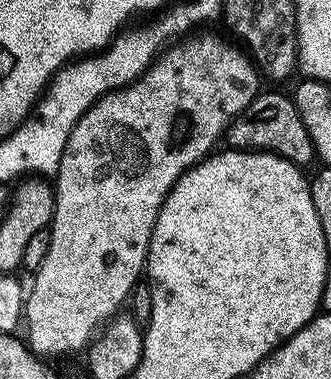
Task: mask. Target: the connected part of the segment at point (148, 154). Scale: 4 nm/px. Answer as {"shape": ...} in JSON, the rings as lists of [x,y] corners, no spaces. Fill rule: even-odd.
{"shape":[[[203,35],[192,36],[190,39],[168,48],[159,60],[148,69],[146,75],[140,81],[135,82],[130,89],[118,89],[115,93],[110,93],[107,97],[101,98],[84,115],[81,123],[77,123],[73,135],[69,135],[69,143],[65,147],[65,155],[61,159],[59,175],[53,185],[55,190],[55,217],[51,220],[49,230],[51,235],[49,255],[45,255],[45,263],[34,274],[35,286],[32,289],[30,287],[29,296],[25,301],[25,329],[27,327],[27,333],[31,336],[29,348],[31,352],[42,359],[67,357],[70,353],[81,352],[80,354],[82,354],[96,340],[100,330],[124,312],[123,304],[130,299],[131,292],[134,291],[135,284],[139,281],[139,276],[141,278],[144,276],[147,267],[147,256],[151,250],[153,231],[157,227],[157,219],[161,215],[173,187],[177,187],[179,180],[188,171],[194,169],[202,161],[206,161],[220,148],[231,124],[235,122],[237,117],[246,112],[247,108],[261,93],[261,88],[259,88],[259,81],[261,82],[260,71],[256,68],[252,58],[238,44],[230,43],[231,45],[226,45],[225,42],[218,41],[215,37],[199,36]]]}

